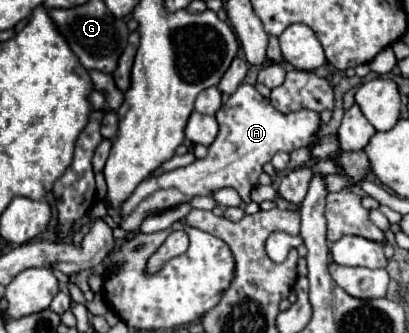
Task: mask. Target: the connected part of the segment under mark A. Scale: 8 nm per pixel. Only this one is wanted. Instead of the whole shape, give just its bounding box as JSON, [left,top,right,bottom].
[121,84,319,230]

